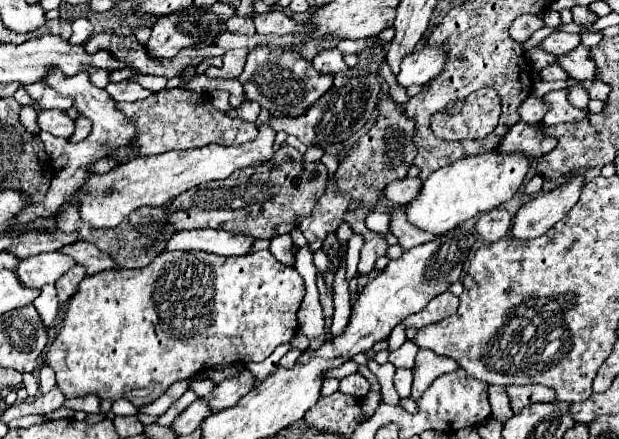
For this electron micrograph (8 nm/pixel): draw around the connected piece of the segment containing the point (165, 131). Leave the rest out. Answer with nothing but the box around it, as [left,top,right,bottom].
[117,87,257,155]

